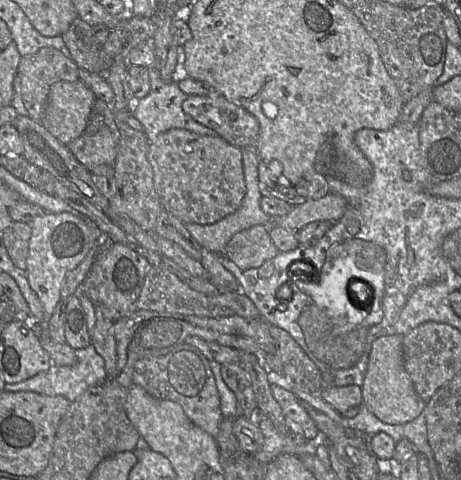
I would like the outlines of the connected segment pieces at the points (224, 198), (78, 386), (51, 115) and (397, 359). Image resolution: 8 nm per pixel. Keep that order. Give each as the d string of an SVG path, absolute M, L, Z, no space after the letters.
M172 128L150 144L148 160L154 173L155 188L164 209L186 223L211 224L236 211L247 192L243 153L221 136L198 135L191 131Z
M91 343L89 346L75 349L77 362L71 366L51 367L27 380L7 384L7 391L31 391L40 394L66 397L70 402L83 392L107 379L104 358Z
M83 82L53 84L41 124L62 144L79 138L89 121L96 97Z
M403 335L378 337L372 344L368 370L362 389L363 402L380 420L388 424L403 424L418 417L426 402L417 394L403 363Z

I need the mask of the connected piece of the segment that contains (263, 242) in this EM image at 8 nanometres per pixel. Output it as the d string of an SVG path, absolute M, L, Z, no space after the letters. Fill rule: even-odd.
M256 225L236 233L225 252L243 268L257 268L274 258L279 250L271 238L270 226Z

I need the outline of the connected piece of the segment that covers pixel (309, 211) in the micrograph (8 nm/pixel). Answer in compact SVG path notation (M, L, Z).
M329 192L320 199L309 200L295 206L284 216L271 217L271 225L278 225L298 231L314 221L337 221L343 216L346 208L346 200L341 195Z

